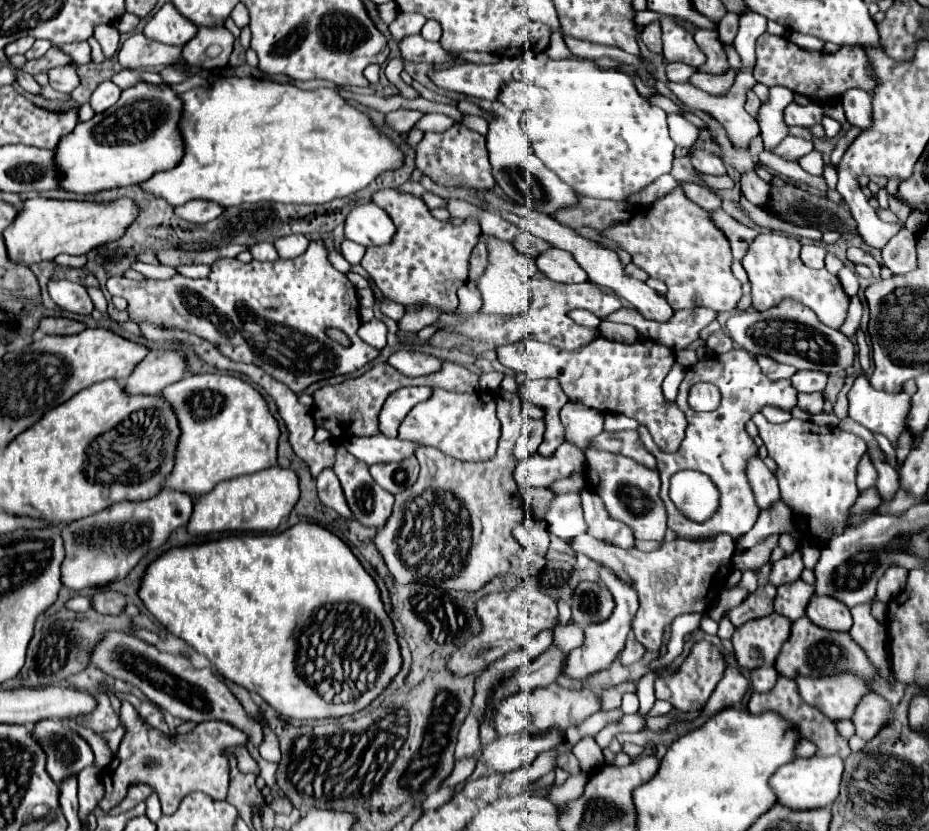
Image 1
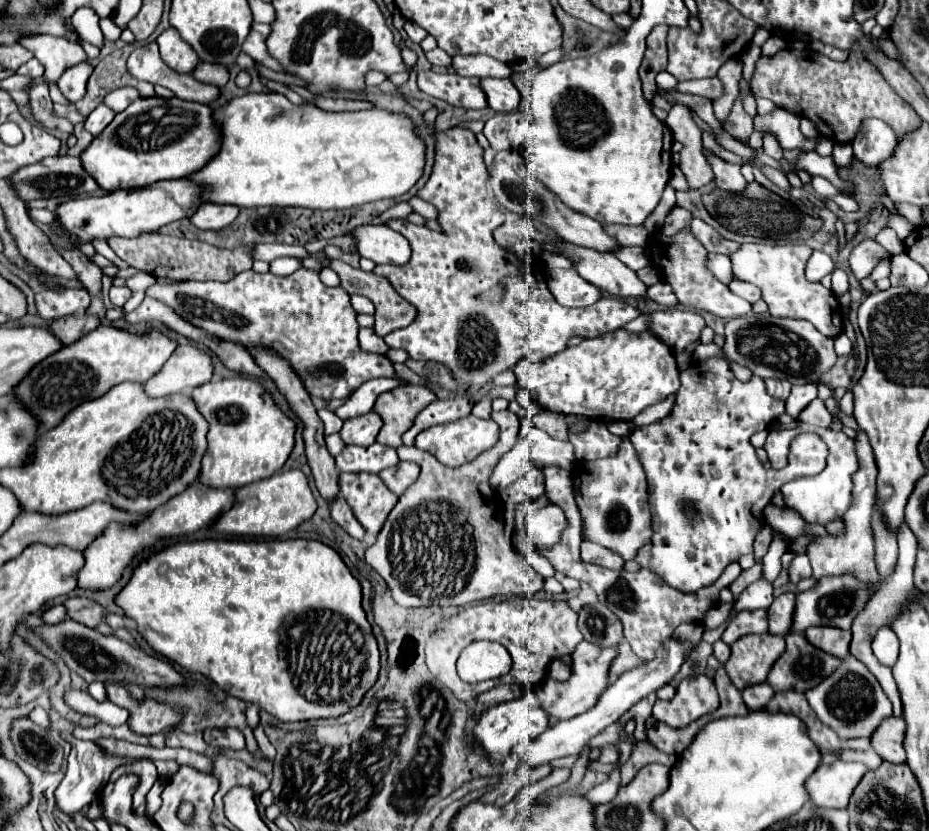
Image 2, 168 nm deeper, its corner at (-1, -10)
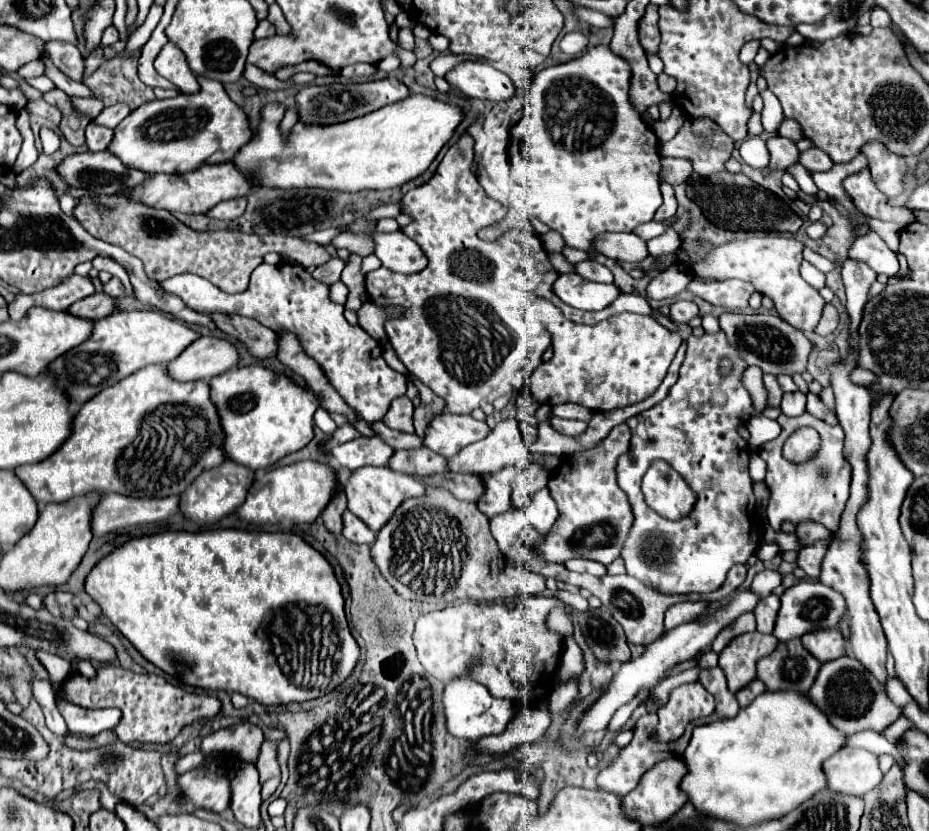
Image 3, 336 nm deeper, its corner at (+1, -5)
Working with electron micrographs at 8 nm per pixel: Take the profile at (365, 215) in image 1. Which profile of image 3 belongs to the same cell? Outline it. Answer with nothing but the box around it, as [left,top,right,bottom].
[373,231,427,273]

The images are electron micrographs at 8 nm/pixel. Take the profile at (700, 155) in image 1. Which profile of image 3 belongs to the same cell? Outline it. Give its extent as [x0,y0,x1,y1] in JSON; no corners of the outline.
[661,157,693,185]

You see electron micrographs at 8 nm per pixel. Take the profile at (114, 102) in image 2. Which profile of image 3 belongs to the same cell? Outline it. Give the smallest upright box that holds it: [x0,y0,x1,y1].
[95,103,131,129]

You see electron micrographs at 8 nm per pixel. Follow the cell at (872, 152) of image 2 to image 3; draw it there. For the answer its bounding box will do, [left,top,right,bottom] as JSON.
[861,141,907,197]

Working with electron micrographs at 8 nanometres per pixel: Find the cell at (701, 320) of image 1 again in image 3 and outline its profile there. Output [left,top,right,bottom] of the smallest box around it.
[669,301,699,325]

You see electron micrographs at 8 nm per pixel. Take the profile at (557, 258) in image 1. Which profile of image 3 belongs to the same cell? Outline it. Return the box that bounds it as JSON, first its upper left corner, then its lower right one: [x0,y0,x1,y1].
[553,273,621,311]

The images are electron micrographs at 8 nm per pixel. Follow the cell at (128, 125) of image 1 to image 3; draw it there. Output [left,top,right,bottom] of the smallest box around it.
[109,76,251,173]

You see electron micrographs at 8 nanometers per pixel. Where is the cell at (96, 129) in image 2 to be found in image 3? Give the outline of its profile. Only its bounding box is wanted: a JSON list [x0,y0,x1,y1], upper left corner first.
[85,121,113,151]

